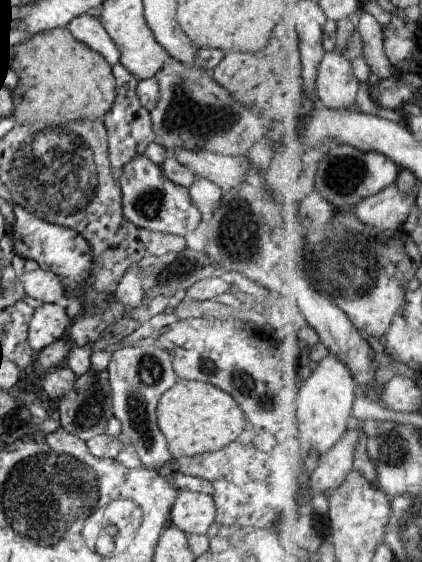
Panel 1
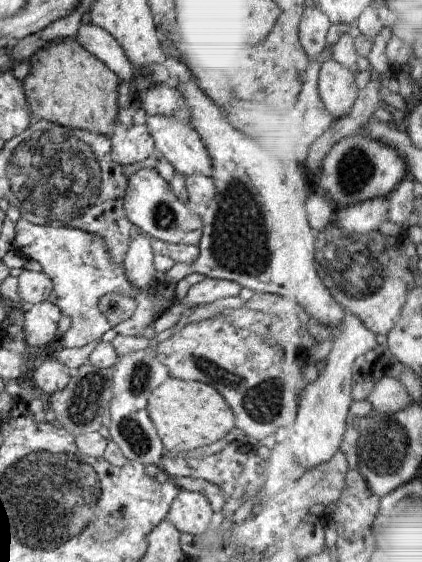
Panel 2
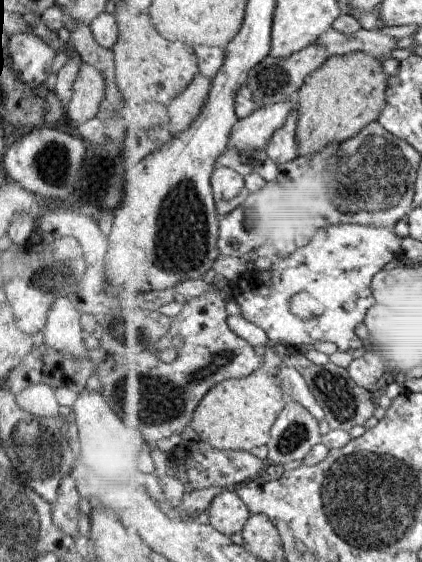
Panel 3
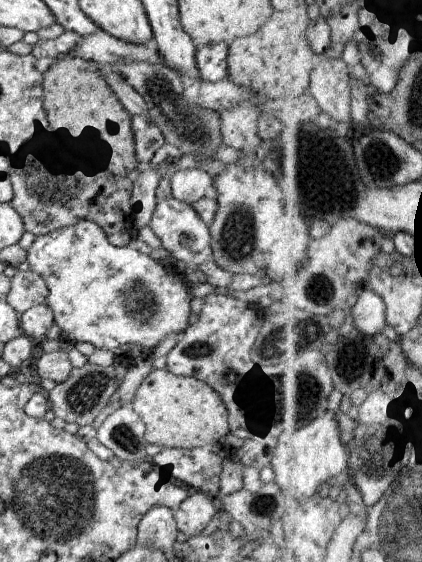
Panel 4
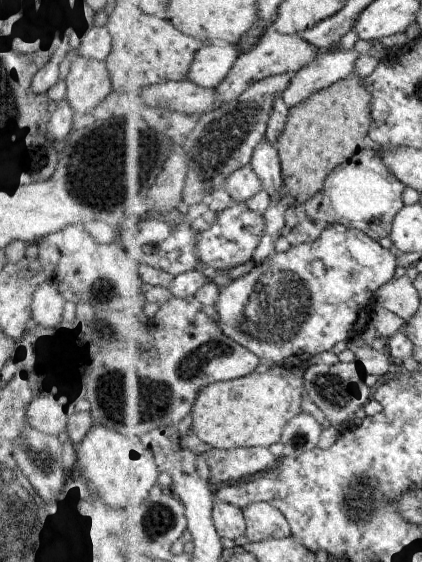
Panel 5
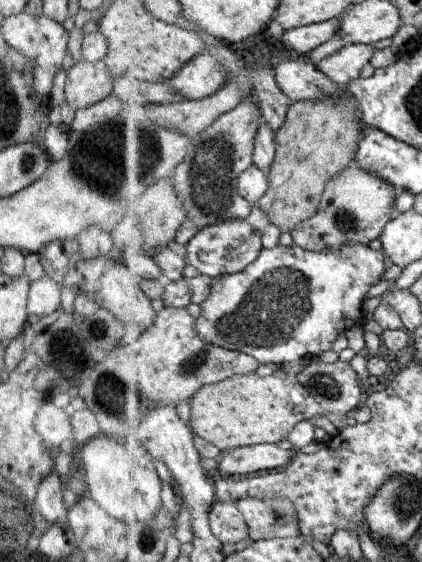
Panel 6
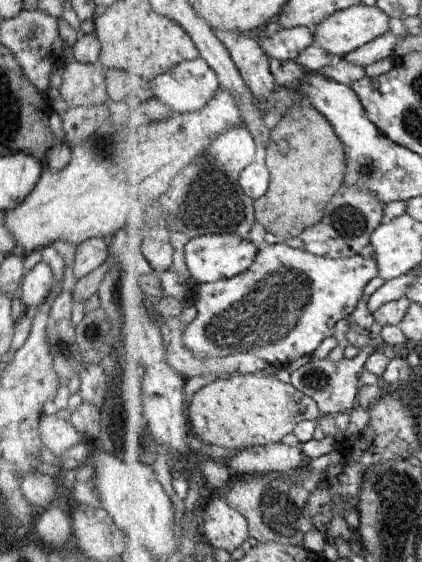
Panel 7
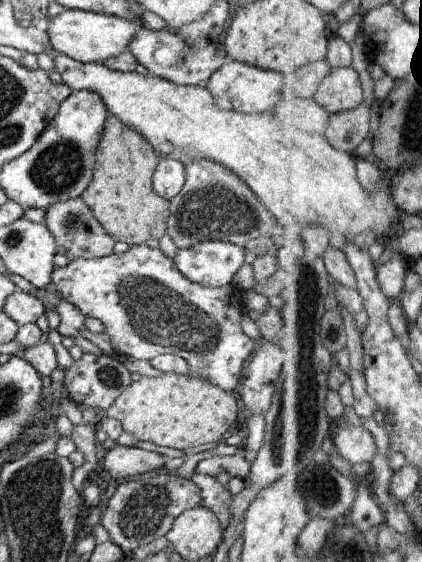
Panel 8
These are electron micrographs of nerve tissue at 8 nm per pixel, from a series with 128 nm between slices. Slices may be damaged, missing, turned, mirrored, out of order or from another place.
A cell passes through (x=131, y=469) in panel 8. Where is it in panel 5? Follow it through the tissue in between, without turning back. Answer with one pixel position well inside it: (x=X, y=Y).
(x=225, y=466)

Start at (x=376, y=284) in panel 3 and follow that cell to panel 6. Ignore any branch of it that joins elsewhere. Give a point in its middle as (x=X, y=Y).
(x=408, y=309)

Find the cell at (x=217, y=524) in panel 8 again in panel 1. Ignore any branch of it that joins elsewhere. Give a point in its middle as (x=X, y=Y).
(x=194, y=513)

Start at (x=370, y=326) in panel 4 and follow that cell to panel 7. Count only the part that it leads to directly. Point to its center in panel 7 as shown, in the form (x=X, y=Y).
(x=33, y=288)

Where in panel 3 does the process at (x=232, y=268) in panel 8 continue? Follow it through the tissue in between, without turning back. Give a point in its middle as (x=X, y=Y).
(x=248, y=227)

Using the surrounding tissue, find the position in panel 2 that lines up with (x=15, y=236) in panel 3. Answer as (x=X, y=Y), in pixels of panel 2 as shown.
(x=406, y=236)

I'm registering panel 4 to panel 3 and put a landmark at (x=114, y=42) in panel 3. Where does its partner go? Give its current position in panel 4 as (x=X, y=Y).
(x=307, y=42)

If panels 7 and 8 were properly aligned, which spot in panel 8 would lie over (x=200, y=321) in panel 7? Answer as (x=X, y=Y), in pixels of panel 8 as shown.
(x=221, y=321)

